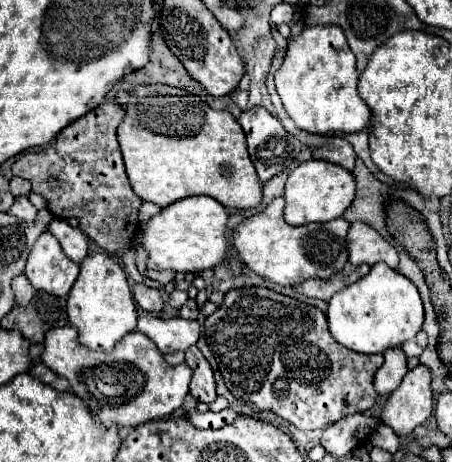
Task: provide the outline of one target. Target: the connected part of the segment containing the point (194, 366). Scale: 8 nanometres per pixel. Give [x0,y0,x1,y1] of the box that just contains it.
[185,346,217,404]

